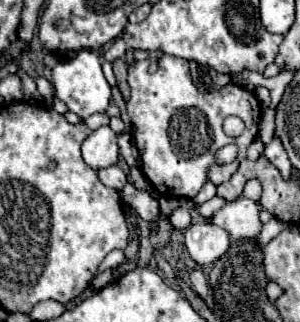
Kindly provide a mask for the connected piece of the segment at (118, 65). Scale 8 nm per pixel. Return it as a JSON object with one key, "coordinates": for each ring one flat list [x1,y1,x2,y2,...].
{"coordinates":[[117,59,113,61,113,71,115,71,115,77,117,77,117,87,123,95,123,99,127,101,129,99,129,83,127,83,127,65,123,59]]}

